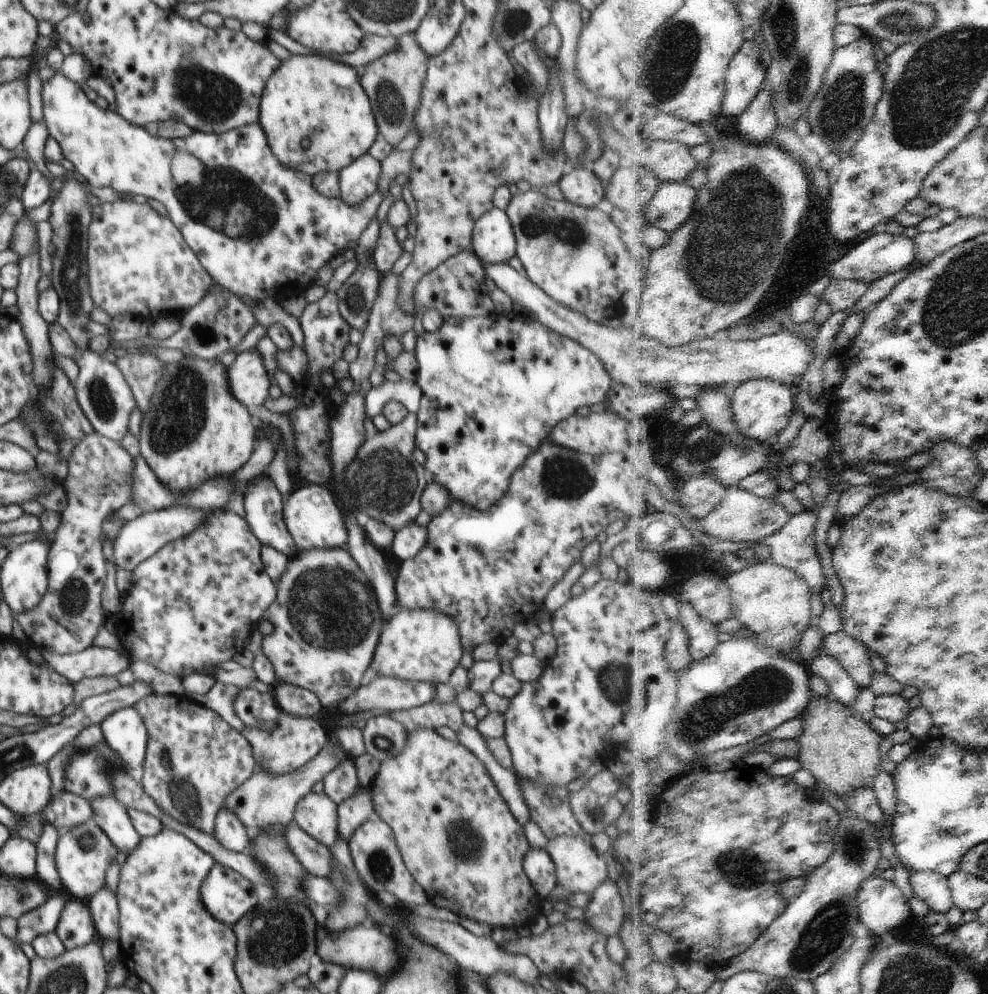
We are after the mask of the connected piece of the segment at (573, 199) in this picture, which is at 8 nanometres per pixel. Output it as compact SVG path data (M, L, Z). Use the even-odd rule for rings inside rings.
M588 168L574 169L561 176L559 187L566 201L583 207L605 205L605 187L602 181Z

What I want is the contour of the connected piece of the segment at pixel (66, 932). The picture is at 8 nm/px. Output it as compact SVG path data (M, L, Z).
M68 895L55 933L67 949L75 949L98 939L96 927L86 901Z

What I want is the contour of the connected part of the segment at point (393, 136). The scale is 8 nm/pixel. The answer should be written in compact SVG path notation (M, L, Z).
M412 34L402 35L399 39L400 46L396 52L368 63L360 73L361 85L370 99L379 133L392 147L398 146L415 126L414 113L421 103L428 62L427 54Z

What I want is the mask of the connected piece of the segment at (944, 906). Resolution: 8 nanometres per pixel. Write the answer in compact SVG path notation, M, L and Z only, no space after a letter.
M916 871L910 874L915 896L924 900L930 910L945 915L954 908L953 886L949 876L936 871Z

